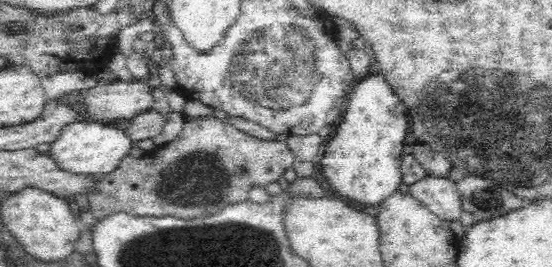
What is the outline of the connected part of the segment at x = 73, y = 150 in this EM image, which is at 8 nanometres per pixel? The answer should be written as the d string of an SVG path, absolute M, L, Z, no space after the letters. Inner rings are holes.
M76 122L61 131L61 134L51 143L48 154L45 154L58 169L74 175L93 176L107 174L114 171L124 153L129 153L130 140L124 132L115 126L96 122Z

